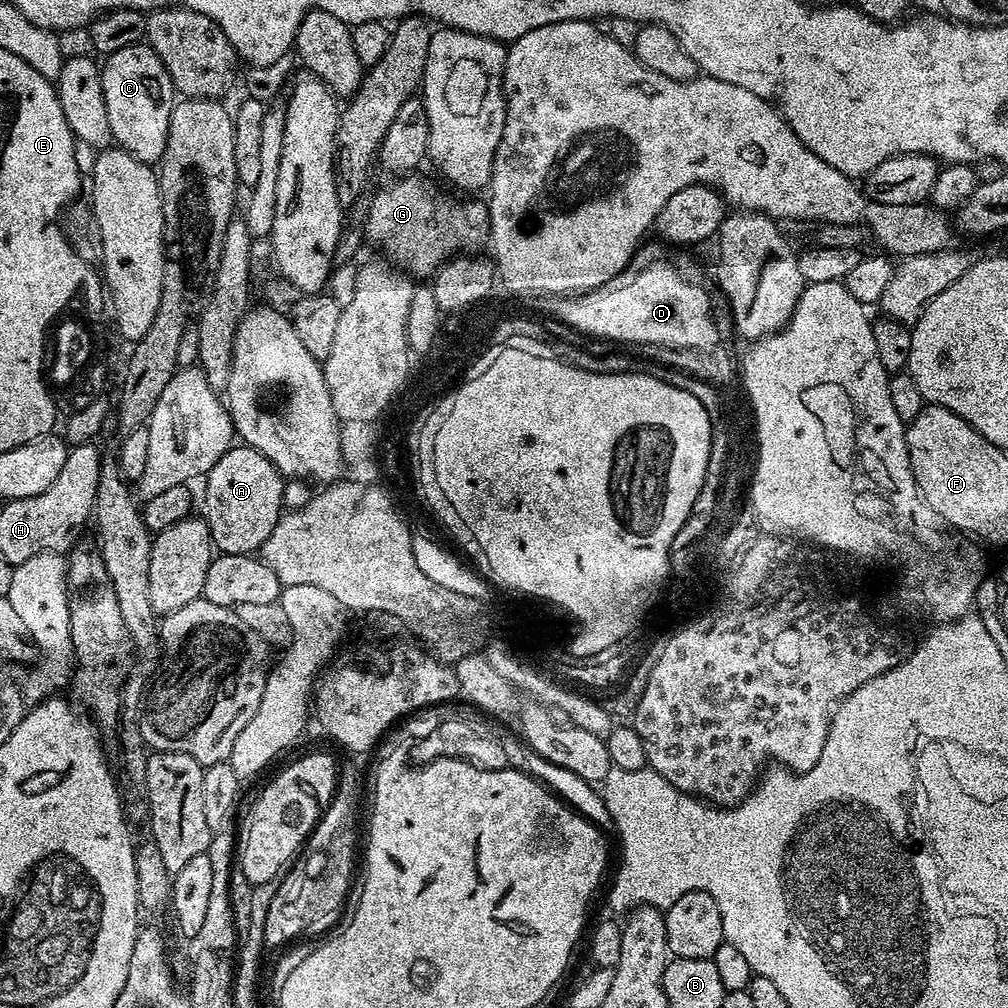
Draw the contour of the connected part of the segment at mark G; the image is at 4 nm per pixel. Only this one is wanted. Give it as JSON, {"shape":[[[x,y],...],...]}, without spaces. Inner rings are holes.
{"shape":[[[418,175],[393,179],[389,188],[382,189],[369,202],[366,236],[371,243],[373,240],[380,244],[389,256],[385,257],[409,277],[431,278],[452,257],[476,254],[483,244],[485,247],[489,239],[488,205],[480,198],[461,198],[451,191],[443,192],[434,181]]]}

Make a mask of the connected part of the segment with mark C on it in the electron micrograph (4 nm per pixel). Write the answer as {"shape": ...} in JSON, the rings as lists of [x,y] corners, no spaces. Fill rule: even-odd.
{"shape":[[[146,42],[122,46],[122,50],[114,50],[114,54],[107,56],[100,73],[113,141],[131,156],[138,158],[138,162],[149,166],[159,165],[166,150],[172,106],[178,100],[170,74],[166,66],[162,66],[162,58],[158,58],[158,54],[154,54]]]}

